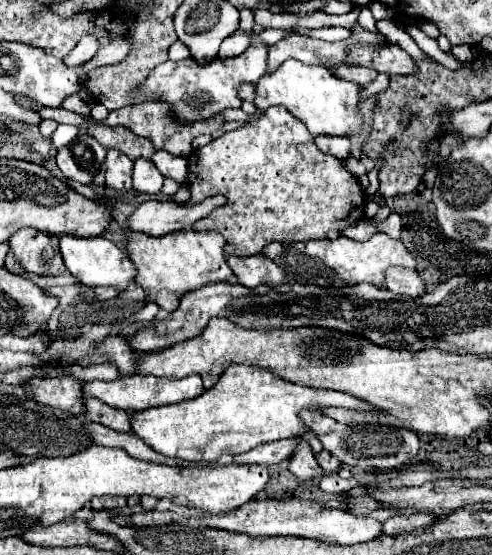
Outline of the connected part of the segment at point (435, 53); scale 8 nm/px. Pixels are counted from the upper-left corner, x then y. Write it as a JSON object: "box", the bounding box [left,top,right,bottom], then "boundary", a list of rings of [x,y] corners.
{"box":[406,25,460,70],"boundary":[[[416,25],[407,26],[407,28],[412,28],[406,29],[406,31],[414,39],[420,49],[429,57],[431,57],[434,61],[442,64],[443,66],[451,70],[457,70],[460,67],[458,61],[454,59],[451,53],[443,52],[439,48],[437,41],[428,37]]]}

